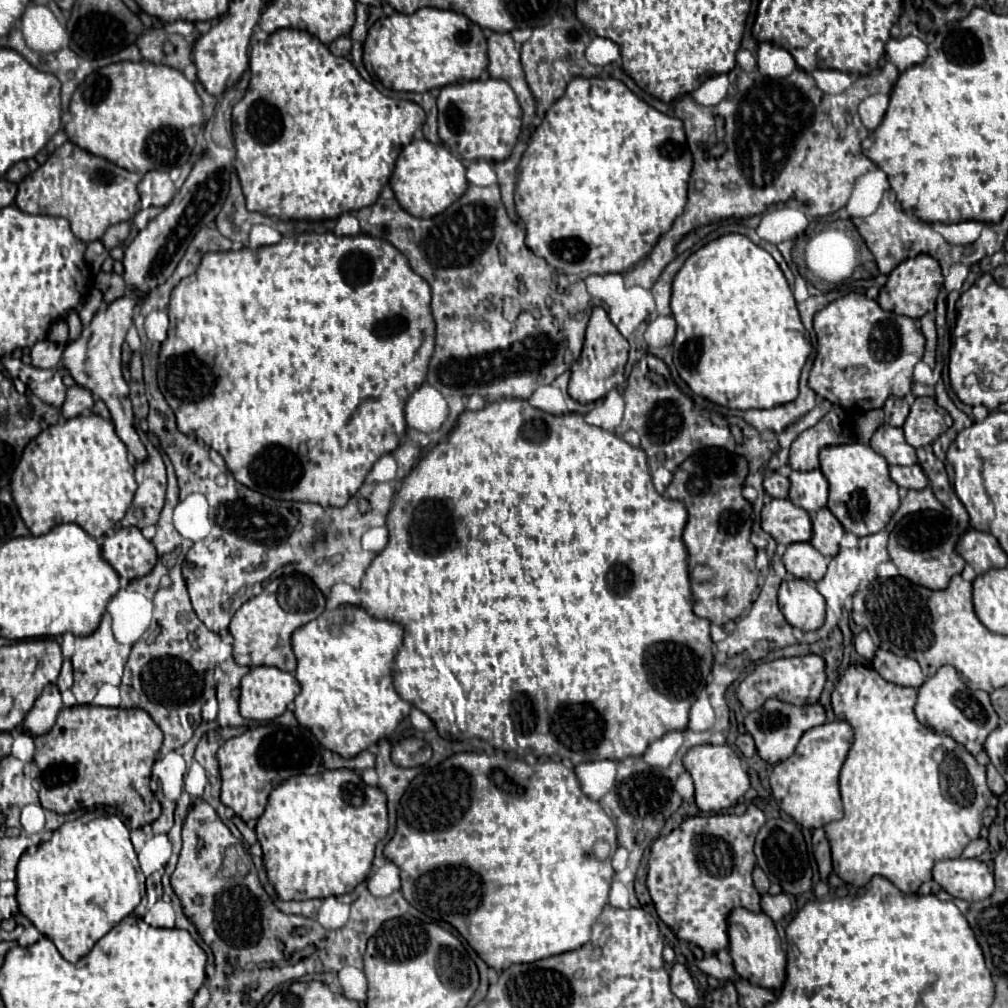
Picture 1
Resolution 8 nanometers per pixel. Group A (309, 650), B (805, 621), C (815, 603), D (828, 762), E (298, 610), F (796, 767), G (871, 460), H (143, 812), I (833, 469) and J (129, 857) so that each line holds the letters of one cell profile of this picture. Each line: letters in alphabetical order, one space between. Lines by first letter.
A
B C
D F
E
G I
H
J

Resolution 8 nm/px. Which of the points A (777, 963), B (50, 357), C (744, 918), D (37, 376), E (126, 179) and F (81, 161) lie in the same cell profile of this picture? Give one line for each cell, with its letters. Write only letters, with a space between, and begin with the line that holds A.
A C
B
D
E F

